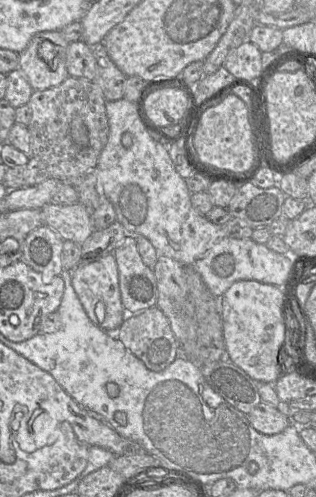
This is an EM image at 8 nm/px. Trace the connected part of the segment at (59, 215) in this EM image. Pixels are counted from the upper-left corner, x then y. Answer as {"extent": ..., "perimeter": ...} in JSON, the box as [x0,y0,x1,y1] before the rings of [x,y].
{"extent":[40,202,93,246],"perimeter":[[[79,202],[62,205],[48,203],[40,209],[43,225],[56,231],[64,241],[72,241],[81,246],[93,233],[91,213]]]}

